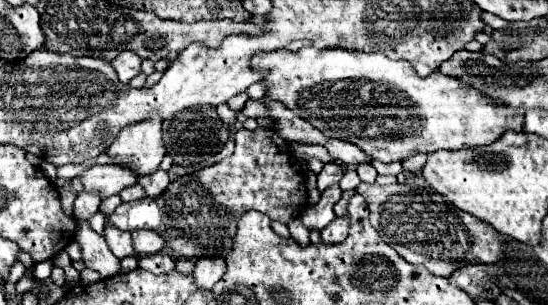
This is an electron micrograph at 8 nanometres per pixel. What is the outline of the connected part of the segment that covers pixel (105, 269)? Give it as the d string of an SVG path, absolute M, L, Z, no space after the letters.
M84 220L78 222L76 242L80 242L80 246L82 246L82 254L84 254L82 260L84 260L86 268L96 270L102 280L118 274L120 260L112 254L106 240L100 234L96 234L94 230L90 230L88 222L84 222Z

